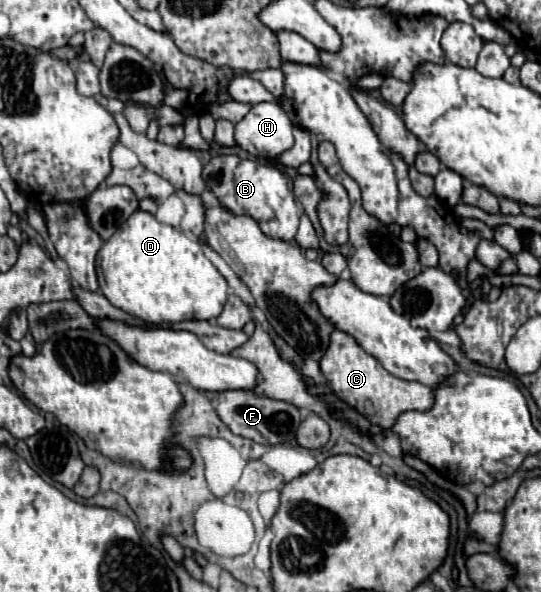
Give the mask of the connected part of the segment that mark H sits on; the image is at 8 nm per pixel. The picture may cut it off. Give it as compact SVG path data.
M257 103L235 125L237 145L257 159L273 159L293 147L293 123L277 103Z

